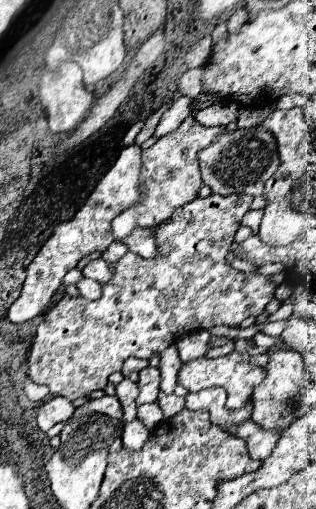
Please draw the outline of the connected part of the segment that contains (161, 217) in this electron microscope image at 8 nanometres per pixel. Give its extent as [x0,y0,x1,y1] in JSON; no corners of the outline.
[112,117,230,241]

